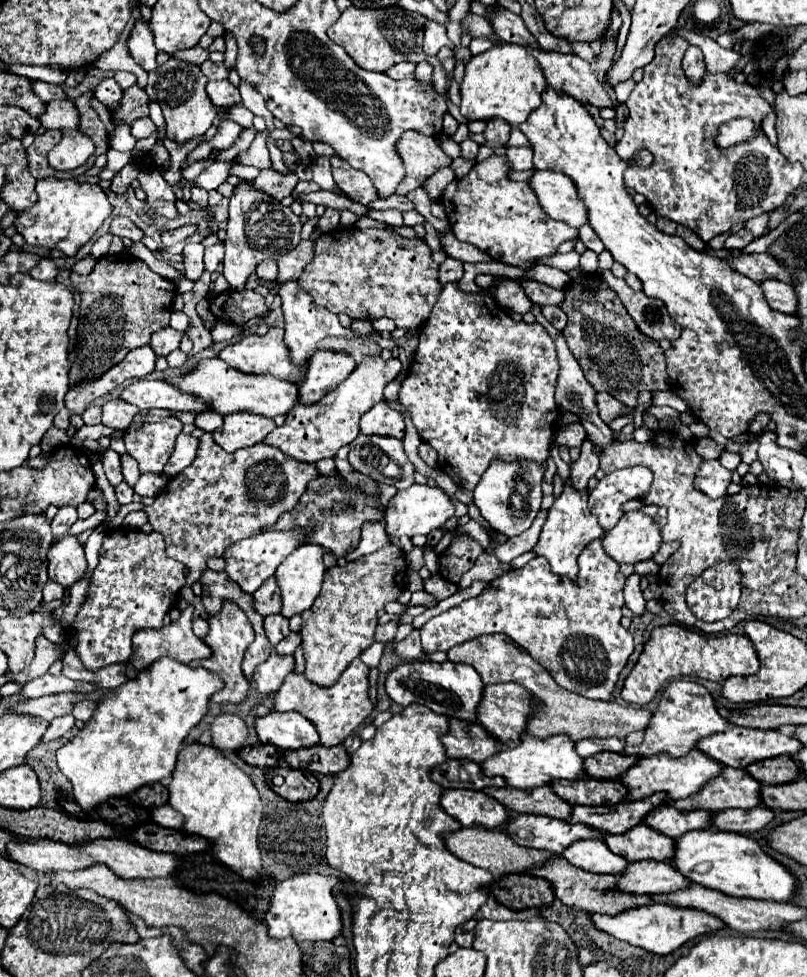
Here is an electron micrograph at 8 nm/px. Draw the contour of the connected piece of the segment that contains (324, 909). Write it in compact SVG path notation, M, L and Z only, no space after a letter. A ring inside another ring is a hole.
M297 874L277 884L271 906L265 916L271 938L287 938L293 936L297 942L317 942L317 940L335 940L341 936L343 922L341 910L337 906L333 888L341 884L337 876L323 874Z

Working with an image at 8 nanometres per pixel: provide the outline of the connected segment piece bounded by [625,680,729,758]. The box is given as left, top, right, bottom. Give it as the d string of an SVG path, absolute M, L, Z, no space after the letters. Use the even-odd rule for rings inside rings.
M675 680L665 688L663 700L659 702L659 708L655 710L645 730L645 740L641 742L641 746L627 746L625 754L637 754L641 758L653 756L659 752L669 752L675 758L685 756L697 746L701 738L719 734L727 728L729 728L729 720L717 712L715 700L703 684L697 684L691 680Z

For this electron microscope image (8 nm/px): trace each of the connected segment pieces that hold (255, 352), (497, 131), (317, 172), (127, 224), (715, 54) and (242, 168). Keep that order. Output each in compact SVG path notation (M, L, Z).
M269 328L265 336L249 334L239 342L225 346L219 352L231 368L245 374L271 374L275 378L295 382L299 370L287 360L287 346L283 342L283 328Z
M491 118L487 120L487 128L483 132L487 142L495 142L495 144L507 144L511 134L511 126L507 122L501 122L501 118Z
M317 156L315 158L315 164L313 164L313 182L317 182L319 188L329 190L329 192L339 190L335 180L333 180L333 176L331 176L331 164L329 164L327 156Z
M123 216L113 218L113 222L111 222L111 234L121 236L121 238L129 238L133 242L143 242L143 238L145 238L143 230L137 228L129 218L123 218Z
M673 28L671 34L675 34L675 36L681 34L681 38L687 38L689 44L697 44L705 54L705 64L707 64L709 72L729 72L741 60L741 54L737 50L725 50L715 40L711 40L709 36L703 36L695 30Z
M234 164L230 168L230 175L235 175L239 178L255 178L257 174L259 174L259 169L252 166Z

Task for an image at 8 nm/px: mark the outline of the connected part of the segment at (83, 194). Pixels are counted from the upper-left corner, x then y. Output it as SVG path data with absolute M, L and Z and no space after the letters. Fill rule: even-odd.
M45 178L37 180L35 190L39 200L29 210L17 214L15 228L19 234L23 234L27 244L57 248L65 256L75 256L77 250L95 236L95 232L113 212L113 206L109 204L107 194L99 184L79 184L75 180Z

